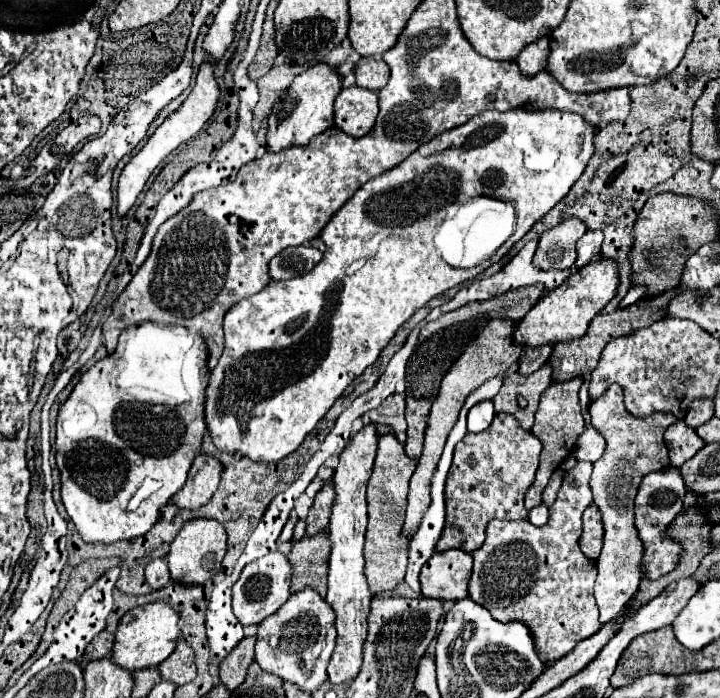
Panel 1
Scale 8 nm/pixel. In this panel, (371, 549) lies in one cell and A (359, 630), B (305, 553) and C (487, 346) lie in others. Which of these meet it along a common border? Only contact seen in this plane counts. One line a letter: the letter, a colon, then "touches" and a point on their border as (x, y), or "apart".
A: touches (367, 518)
B: apart
C: touches (406, 501)

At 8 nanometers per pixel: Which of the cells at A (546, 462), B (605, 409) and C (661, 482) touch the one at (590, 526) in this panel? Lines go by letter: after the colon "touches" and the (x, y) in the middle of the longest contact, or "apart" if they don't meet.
A: apart
B: touches (602, 528)
C: apart

